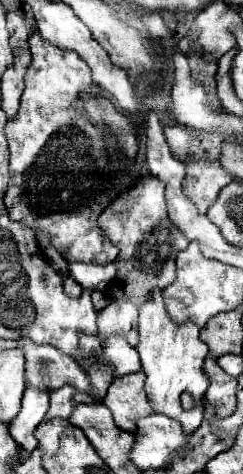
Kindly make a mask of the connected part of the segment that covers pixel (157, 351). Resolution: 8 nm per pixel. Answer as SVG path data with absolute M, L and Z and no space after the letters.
M160 288L152 290L150 298L142 304L138 328L140 328L140 344L136 346L136 350L142 360L142 370L146 372L146 394L150 398L154 412L176 418L182 424L184 434L192 434L202 422L204 408L196 406L192 410L182 410L180 394L188 390L194 396L194 400L200 402L208 388L208 378L202 374L202 364L206 360L208 346L198 336L200 328L194 322L182 322L182 324L172 322L170 314L166 314Z

